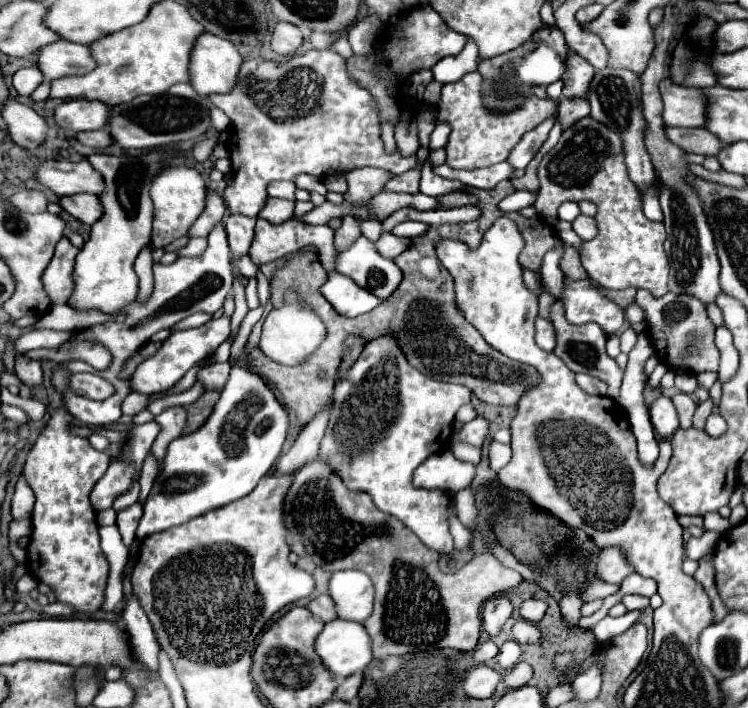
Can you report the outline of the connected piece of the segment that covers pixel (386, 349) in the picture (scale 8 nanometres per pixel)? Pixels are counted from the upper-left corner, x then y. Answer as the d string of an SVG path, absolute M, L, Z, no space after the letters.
M380 336L364 346L364 354L352 366L352 370L336 384L332 414L326 428L326 434L320 444L320 460L328 462L336 476L342 478L348 490L366 492L374 500L376 508L396 516L404 526L408 526L430 550L438 554L454 554L454 540L450 534L450 514L452 514L452 496L444 490L420 490L412 486L414 470L432 454L440 454L450 448L452 422L460 406L468 404L472 392L463 385L448 382L436 382L426 378L408 366L398 342L390 336Z

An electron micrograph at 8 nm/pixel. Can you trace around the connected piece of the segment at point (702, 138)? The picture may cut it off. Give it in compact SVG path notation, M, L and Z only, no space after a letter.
M668 128L666 132L674 144L692 154L716 156L724 148L720 138L716 138L706 128Z

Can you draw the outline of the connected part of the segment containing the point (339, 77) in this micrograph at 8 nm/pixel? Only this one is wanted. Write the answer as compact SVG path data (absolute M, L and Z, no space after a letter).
M310 50L306 54L292 56L286 62L268 62L262 58L246 60L238 74L238 84L230 94L212 94L210 102L220 108L232 120L232 186L224 190L226 206L232 214L244 214L256 218L258 208L266 200L266 186L272 180L296 180L300 174L312 174L326 178L330 174L342 174L348 170L374 166L392 174L404 174L418 166L418 156L402 156L398 150L386 152L380 138L380 112L372 94L356 84L348 70L346 60L332 50Z

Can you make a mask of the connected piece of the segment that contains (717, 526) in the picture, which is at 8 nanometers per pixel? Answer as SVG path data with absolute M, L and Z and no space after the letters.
M710 512L704 515L704 527L706 530L714 530L719 534L724 534L732 528L727 518L723 518L718 512Z

